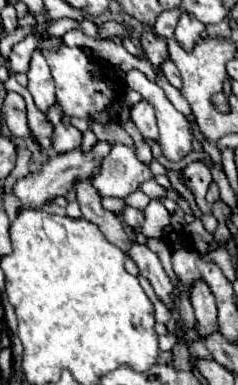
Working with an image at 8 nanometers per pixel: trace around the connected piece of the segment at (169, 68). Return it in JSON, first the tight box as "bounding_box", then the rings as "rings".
{"bounding_box":[162,60,182,90],"rings":[[[166,60],[166,62],[162,64],[162,72],[164,72],[166,80],[168,80],[176,90],[182,90],[182,78],[180,78],[180,72],[178,72],[178,68],[174,66],[172,60]]]}

